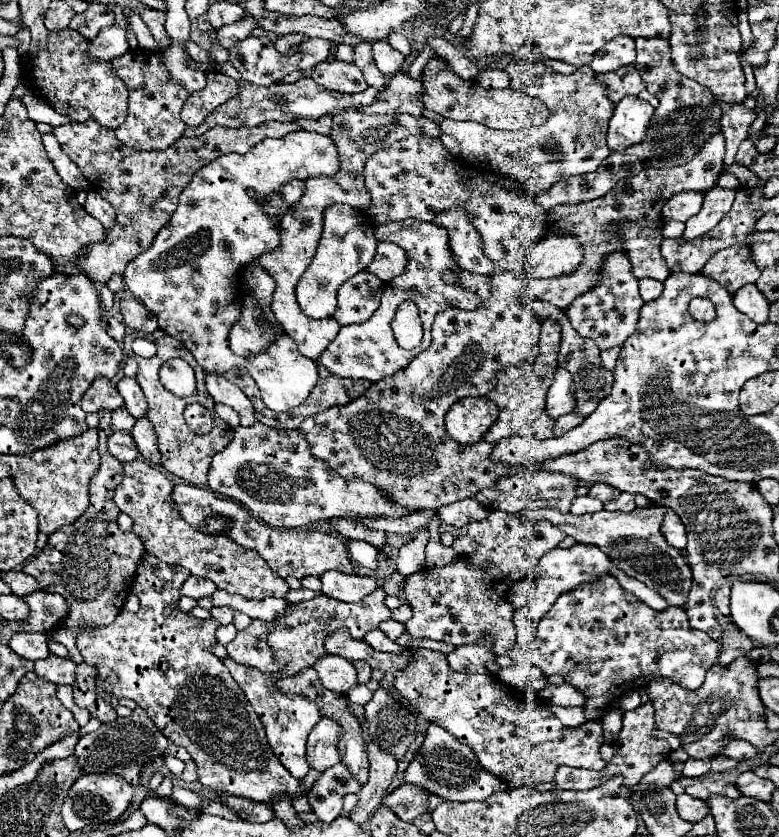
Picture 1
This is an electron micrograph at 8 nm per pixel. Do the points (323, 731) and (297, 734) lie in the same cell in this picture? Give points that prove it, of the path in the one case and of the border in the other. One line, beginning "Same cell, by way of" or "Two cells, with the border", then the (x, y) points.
Two cells, with the border (310, 769), (309, 764), (306, 760), (306, 742), (309, 733), (313, 730), (313, 727), (315, 727), (315, 725), (317, 725), (317, 723), (322, 718)

